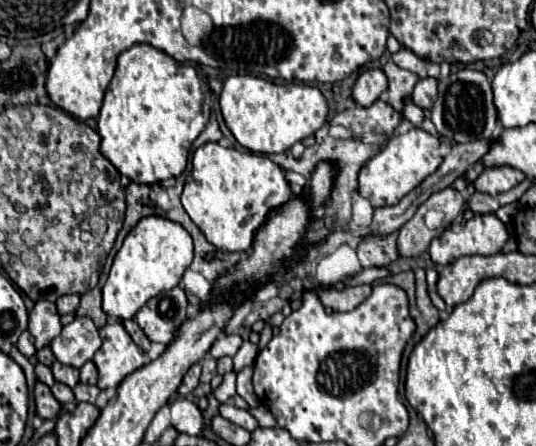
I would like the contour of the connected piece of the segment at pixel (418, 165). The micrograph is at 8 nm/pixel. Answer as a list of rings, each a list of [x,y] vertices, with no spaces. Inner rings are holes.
[[[412,127],[408,133],[392,137],[388,145],[362,167],[358,175],[360,195],[366,197],[372,203],[372,207],[396,205],[404,195],[416,189],[430,173],[438,169],[438,165],[442,163],[438,147],[440,139],[420,127]]]

